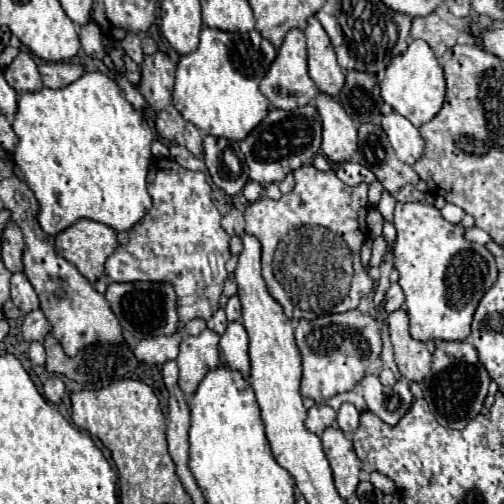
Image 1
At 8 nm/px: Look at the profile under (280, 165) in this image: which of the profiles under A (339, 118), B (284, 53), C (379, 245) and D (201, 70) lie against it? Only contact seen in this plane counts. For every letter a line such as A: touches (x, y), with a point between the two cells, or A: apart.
A: touches (321, 125)
B: touches (291, 108)
C: apart
D: touches (255, 126)

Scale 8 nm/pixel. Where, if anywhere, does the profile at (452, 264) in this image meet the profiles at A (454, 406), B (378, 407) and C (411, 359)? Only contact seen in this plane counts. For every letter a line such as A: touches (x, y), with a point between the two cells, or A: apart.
A: touches (451, 341)
B: apart
C: touches (408, 328)

